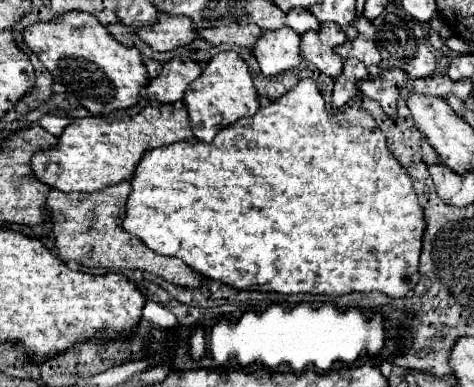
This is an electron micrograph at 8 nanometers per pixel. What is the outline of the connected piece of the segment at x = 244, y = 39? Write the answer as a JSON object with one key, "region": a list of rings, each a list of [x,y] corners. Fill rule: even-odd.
{"region":[[[232,23],[226,27],[210,27],[210,29],[200,29],[198,37],[206,39],[212,45],[220,43],[234,43],[238,47],[252,47],[262,35],[262,29],[256,27],[254,23]]]}

